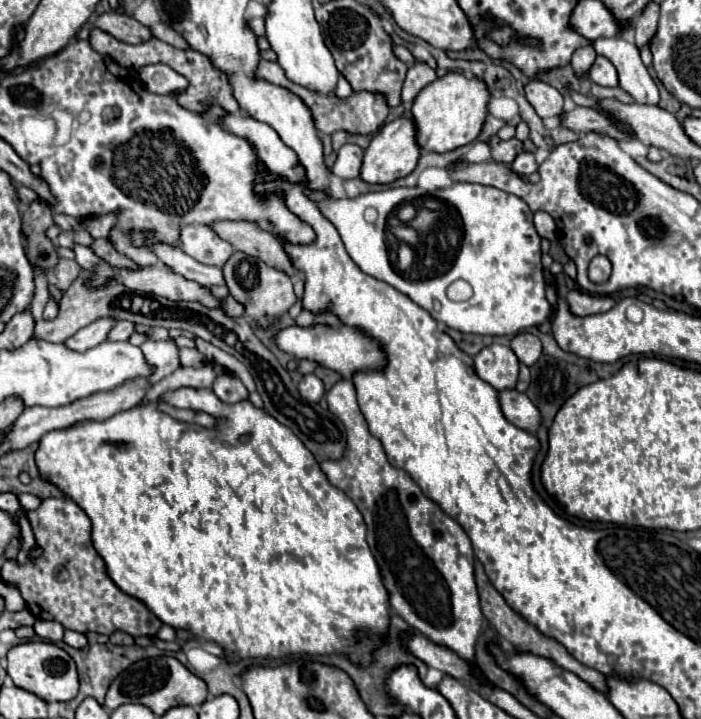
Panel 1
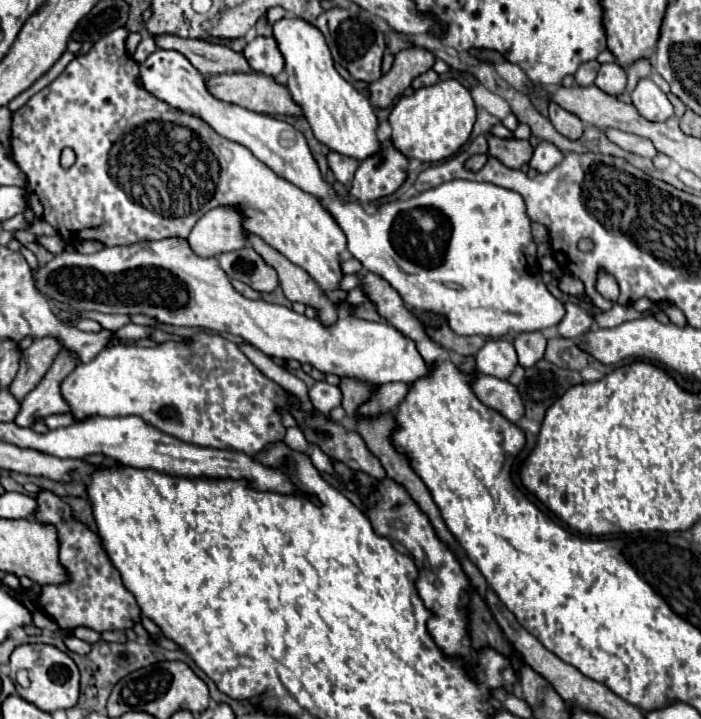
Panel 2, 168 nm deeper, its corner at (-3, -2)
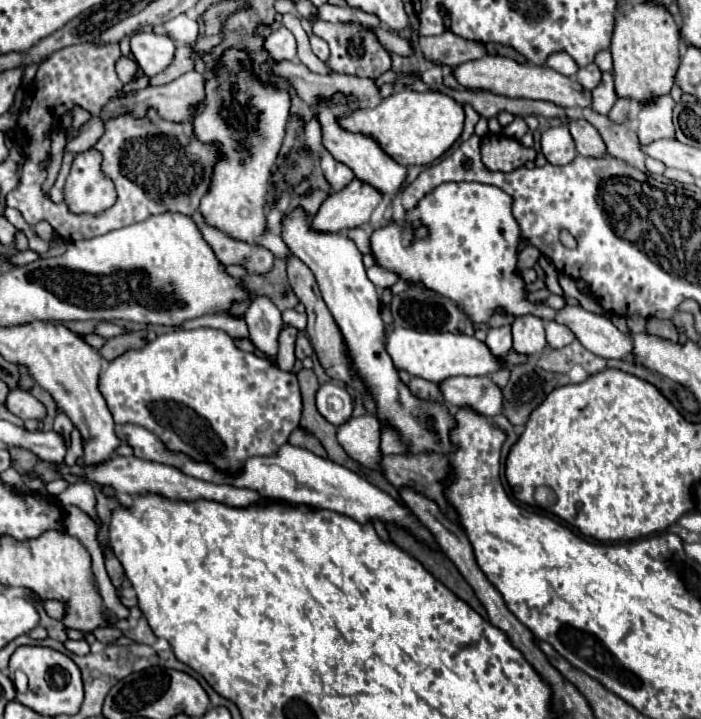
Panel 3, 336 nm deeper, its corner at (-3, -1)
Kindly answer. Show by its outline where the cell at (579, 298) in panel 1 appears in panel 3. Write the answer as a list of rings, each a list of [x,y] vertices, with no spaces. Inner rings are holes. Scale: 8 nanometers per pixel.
[[[554,321],[546,323],[546,341],[548,341],[550,347],[560,349],[560,347],[570,345],[574,339],[576,339],[574,333],[566,325],[560,325],[560,323],[554,323]]]

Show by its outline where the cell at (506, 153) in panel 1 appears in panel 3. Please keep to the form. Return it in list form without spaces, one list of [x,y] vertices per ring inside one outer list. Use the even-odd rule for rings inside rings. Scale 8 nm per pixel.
[[[484,135],[482,137],[482,161],[490,171],[514,171],[528,161],[536,159],[536,151],[524,147],[520,141],[506,135]]]

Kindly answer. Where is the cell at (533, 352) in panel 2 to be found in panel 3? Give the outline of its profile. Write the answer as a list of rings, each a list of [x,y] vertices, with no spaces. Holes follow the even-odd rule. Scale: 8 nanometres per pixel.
[[[526,315],[518,317],[512,323],[512,335],[514,335],[514,351],[520,355],[538,355],[546,347],[546,335],[544,335],[544,321]]]

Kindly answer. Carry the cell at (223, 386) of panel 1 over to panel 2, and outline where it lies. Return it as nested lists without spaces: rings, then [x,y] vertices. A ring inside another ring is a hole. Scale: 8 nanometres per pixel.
[[[198,332],[178,342],[170,340],[156,344],[154,348],[120,344],[104,348],[92,362],[78,364],[74,368],[74,372],[62,384],[62,396],[70,404],[76,422],[94,416],[114,418],[134,414],[144,422],[150,422],[150,426],[156,430],[182,442],[206,448],[238,450],[252,456],[266,450],[268,444],[282,442],[286,434],[280,414],[280,410],[288,412],[286,390],[266,378],[234,342],[222,338],[220,334]]]

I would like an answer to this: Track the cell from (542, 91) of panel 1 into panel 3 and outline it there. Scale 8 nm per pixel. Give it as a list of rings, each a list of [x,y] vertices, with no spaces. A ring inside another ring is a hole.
[[[574,117],[568,121],[568,131],[576,143],[576,151],[584,157],[604,157],[606,147],[598,137],[598,131],[582,117]]]

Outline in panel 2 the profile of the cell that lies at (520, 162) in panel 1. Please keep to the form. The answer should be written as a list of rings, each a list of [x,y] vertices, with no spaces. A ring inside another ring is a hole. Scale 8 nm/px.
[[[540,142],[534,150],[530,166],[536,168],[538,172],[550,172],[554,166],[562,162],[562,158],[564,158],[562,150],[558,150],[552,142]]]

